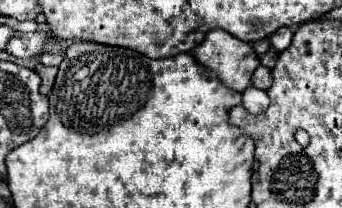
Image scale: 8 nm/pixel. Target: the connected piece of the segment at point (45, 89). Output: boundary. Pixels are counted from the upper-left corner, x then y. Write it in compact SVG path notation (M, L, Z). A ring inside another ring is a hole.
M39 64L37 68L35 68L37 72L39 72L39 76L41 76L41 94L49 94L51 92L51 88L53 88L53 82L55 82L55 76L57 76L57 68L53 66L43 66L43 64Z

